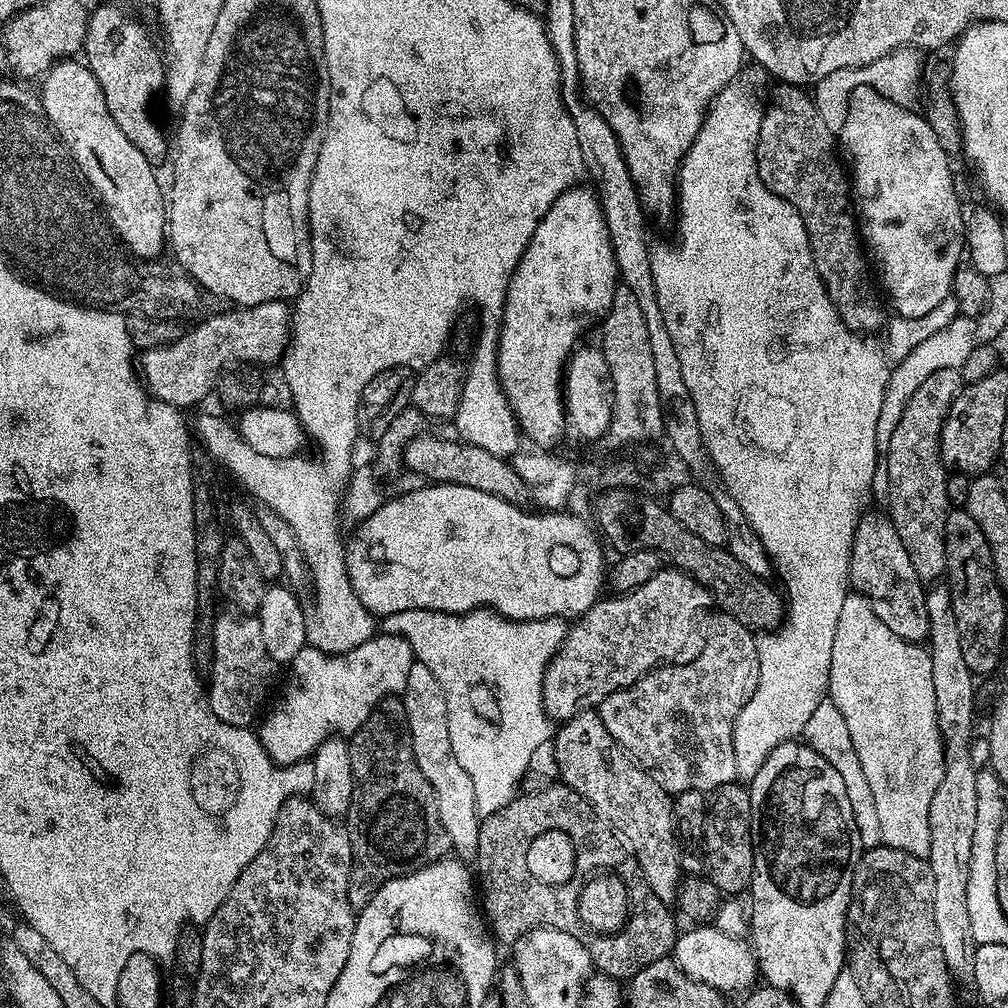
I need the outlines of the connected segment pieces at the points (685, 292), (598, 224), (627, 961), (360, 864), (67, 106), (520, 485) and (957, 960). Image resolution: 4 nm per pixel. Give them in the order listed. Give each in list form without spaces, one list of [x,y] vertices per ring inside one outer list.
[[[747,74],[733,78],[712,99],[712,104],[704,116],[704,125],[700,127],[690,150],[684,155],[684,161],[680,163],[678,173],[680,244],[660,244],[657,248],[655,245],[650,252],[658,306],[662,306],[662,318],[666,322],[666,330],[670,330],[670,339],[674,341],[674,351],[678,353],[678,363],[682,366],[682,375],[690,390],[690,398],[694,398],[694,410],[698,410],[698,426],[708,447],[709,461],[720,471],[720,476],[724,479],[723,487],[734,498],[734,502],[742,506],[742,514],[748,519],[749,526],[758,534],[762,546],[766,546],[768,557],[772,559],[775,571],[781,572],[780,580],[784,583],[782,592],[786,597],[786,619],[781,627],[763,633],[756,641],[760,663],[758,686],[754,694],[750,694],[750,702],[742,706],[734,726],[734,766],[737,777],[744,782],[751,782],[754,774],[762,770],[762,762],[766,762],[774,746],[787,740],[797,739],[803,733],[806,721],[809,720],[810,714],[814,714],[818,702],[822,702],[828,696],[828,675],[834,634],[838,627],[838,617],[842,614],[842,602],[846,602],[846,598],[850,595],[848,571],[856,524],[865,507],[864,499],[872,488],[872,479],[876,476],[878,453],[875,434],[883,395],[886,394],[891,372],[910,354],[910,350],[925,341],[930,332],[929,326],[927,327],[927,323],[924,322],[889,323],[882,334],[865,336],[846,326],[846,322],[840,317],[840,312],[833,306],[828,296],[828,289],[820,280],[816,263],[812,260],[812,247],[803,218],[794,205],[786,202],[786,198],[771,192],[760,176],[761,161],[756,160],[756,148],[761,147],[760,131],[765,107],[765,101],[760,101],[759,82]]]
[[[573,186],[558,197],[538,222],[512,276],[500,342],[496,346],[496,369],[500,385],[516,415],[519,431],[543,446],[554,446],[566,432],[566,361],[581,343],[580,335],[603,321],[618,287],[616,259],[610,242],[600,197],[591,187]]]
[[[649,895],[645,904],[638,902],[631,905],[626,930],[613,935],[588,934],[583,937],[586,950],[592,963],[603,975],[611,976],[617,982],[628,982],[638,970],[650,966],[650,962],[665,959],[676,947],[678,927],[672,917],[673,909],[657,898]]]
[[[399,695],[386,697],[370,714],[370,718],[362,722],[358,731],[351,733],[348,749],[354,774],[352,801],[346,817],[352,847],[348,901],[354,910],[359,910],[367,906],[370,898],[374,898],[374,894],[386,882],[445,859],[452,852],[452,843],[450,834],[446,834],[446,826],[442,826],[442,818],[438,818],[438,802],[434,798],[434,790],[430,782],[426,782],[422,770],[418,770],[404,702]]]
[[[65,58],[53,64],[44,73],[42,83],[44,85],[39,86],[38,93],[48,121],[52,123],[61,142],[67,144],[81,174],[92,183],[92,188],[100,198],[103,211],[108,213],[108,221],[112,223],[112,229],[116,231],[120,241],[136,256],[159,257],[159,252],[165,251],[166,248],[168,226],[165,189],[160,189],[160,184],[156,181],[157,169],[148,161],[146,154],[137,150],[134,142],[130,142],[130,138],[122,134],[118,122],[110,118],[110,110],[106,106],[102,86],[98,86],[98,78],[94,78],[87,63],[76,58]]]
[[[427,434],[416,436],[405,446],[402,464],[407,471],[418,473],[428,482],[474,486],[474,490],[486,490],[486,494],[494,494],[512,504],[523,505],[529,499],[527,486],[505,457],[495,456],[456,438],[443,440],[440,436]]]
[[[933,583],[927,589],[924,601],[930,618],[926,644],[932,657],[934,694],[945,758],[942,782],[938,782],[938,790],[934,790],[934,798],[930,801],[930,854],[926,859],[934,874],[934,926],[938,926],[938,946],[942,946],[946,966],[953,977],[957,981],[968,982],[974,974],[977,945],[970,926],[970,910],[966,906],[970,846],[974,846],[974,826],[978,826],[978,769],[972,765],[970,758],[977,681],[962,655],[958,618],[954,618],[954,602],[947,583]]]

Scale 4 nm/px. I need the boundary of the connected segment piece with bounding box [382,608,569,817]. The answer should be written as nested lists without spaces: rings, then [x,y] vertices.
[[[419,608],[418,610],[402,610],[398,614],[390,614],[383,617],[382,628],[389,636],[406,638],[406,642],[410,642],[412,647],[413,657],[419,664],[426,666],[426,670],[430,670],[430,674],[434,674],[434,678],[438,678],[438,682],[446,694],[446,710],[448,711],[448,721],[450,722],[450,746],[454,746],[454,758],[458,758],[458,763],[462,765],[462,770],[466,770],[466,774],[470,774],[470,782],[474,786],[474,802],[476,803],[477,813],[481,817],[485,817],[494,814],[498,810],[507,808],[509,802],[515,800],[521,791],[520,779],[527,774],[528,767],[531,766],[532,759],[536,756],[536,751],[547,740],[549,743],[553,739],[553,721],[549,720],[548,715],[544,713],[542,682],[544,681],[548,664],[551,662],[552,657],[556,655],[556,651],[559,650],[560,643],[568,637],[569,625],[559,616],[546,618],[545,620],[507,620],[505,616],[500,616],[497,612],[491,610],[450,614],[449,612],[439,612],[429,608]]]

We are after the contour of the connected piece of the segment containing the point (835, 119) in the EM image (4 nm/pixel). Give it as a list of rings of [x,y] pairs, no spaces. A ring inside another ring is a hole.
[[[916,50],[891,52],[889,56],[885,56],[882,60],[875,60],[872,64],[867,64],[861,68],[834,70],[834,74],[822,78],[818,85],[818,91],[820,91],[818,103],[820,113],[822,114],[822,122],[826,122],[834,134],[839,134],[842,130],[842,122],[844,121],[846,102],[850,98],[850,94],[854,90],[858,90],[860,84],[869,84],[874,90],[883,92],[886,98],[898,102],[898,106],[915,109],[917,107],[916,83],[919,85],[922,80],[920,56],[921,53]]]

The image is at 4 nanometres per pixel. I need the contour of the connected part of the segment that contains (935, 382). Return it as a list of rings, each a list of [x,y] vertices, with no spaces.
[[[957,369],[936,370],[931,374],[922,386],[915,390],[905,408],[905,413],[899,419],[894,434],[890,439],[889,450],[886,453],[888,459],[888,504],[892,507],[890,519],[892,525],[898,530],[898,538],[902,546],[906,546],[906,554],[910,554],[910,562],[914,562],[914,570],[918,578],[925,582],[936,582],[946,572],[946,546],[944,545],[944,531],[946,530],[946,518],[950,511],[948,495],[946,494],[946,482],[949,473],[944,467],[940,457],[940,431],[944,425],[944,419],[952,409],[952,403],[962,387],[962,377]]]

